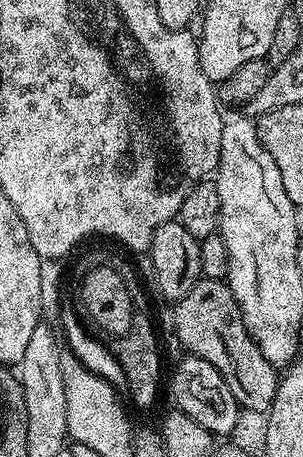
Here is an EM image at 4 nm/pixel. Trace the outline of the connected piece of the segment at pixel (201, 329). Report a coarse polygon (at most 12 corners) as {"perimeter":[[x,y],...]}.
{"perimeter":[[202,277],[174,309],[174,331],[243,410],[272,405],[279,372],[227,282]]}

